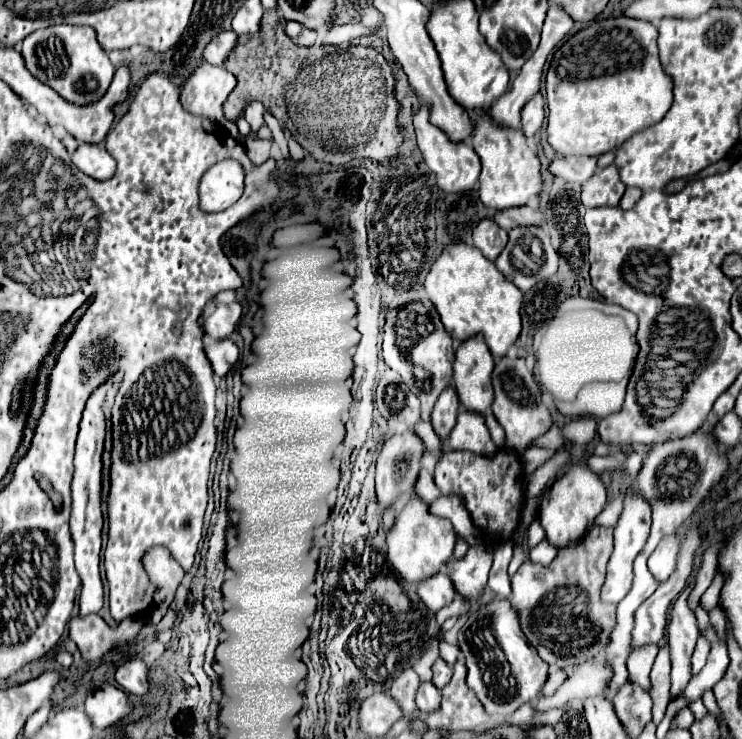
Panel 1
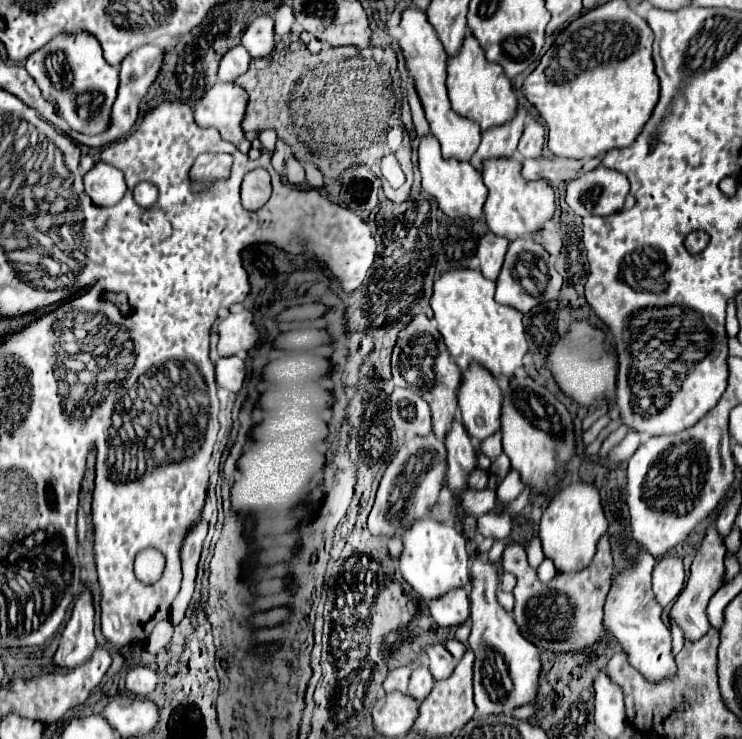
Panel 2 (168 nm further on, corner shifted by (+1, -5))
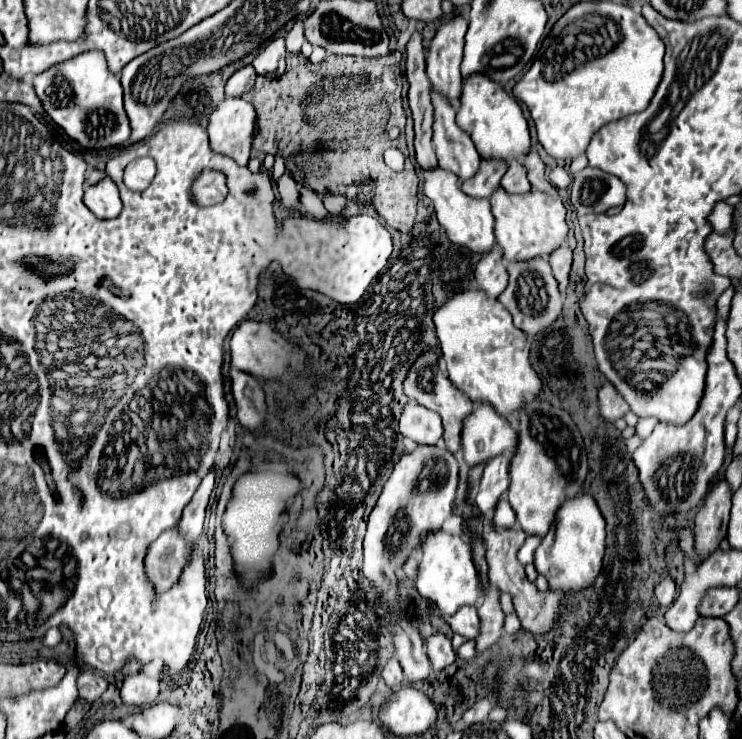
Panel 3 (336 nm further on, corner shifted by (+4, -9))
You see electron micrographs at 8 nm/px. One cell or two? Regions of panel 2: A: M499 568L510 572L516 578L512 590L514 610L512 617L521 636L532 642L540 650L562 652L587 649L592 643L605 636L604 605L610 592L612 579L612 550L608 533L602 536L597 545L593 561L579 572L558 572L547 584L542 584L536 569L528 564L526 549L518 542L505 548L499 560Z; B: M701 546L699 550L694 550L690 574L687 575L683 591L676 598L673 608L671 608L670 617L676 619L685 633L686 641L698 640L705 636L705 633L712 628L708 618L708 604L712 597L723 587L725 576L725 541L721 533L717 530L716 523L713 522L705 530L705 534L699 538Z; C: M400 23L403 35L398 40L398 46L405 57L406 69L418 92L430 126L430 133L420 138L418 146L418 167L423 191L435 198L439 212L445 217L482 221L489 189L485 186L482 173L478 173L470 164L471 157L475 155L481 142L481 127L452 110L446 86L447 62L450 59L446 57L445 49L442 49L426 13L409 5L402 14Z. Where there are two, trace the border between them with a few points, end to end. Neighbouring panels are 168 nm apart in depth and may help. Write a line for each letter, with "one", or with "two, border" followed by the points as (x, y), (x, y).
A: one
B: one
C: two, border (429, 133), (438, 142), (440, 153), (444, 158), (454, 157), (457, 160), (469, 161)

